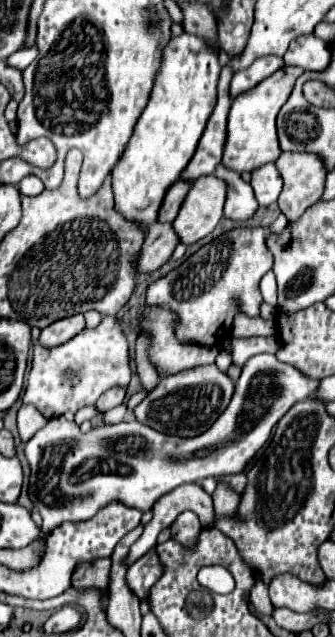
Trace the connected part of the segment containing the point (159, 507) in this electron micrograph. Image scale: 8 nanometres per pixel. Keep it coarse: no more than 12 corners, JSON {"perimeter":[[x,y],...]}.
{"perimeter":[[198,484],[164,494],[124,558],[132,566],[156,546],[156,536],[184,510],[214,526],[212,496]]}

